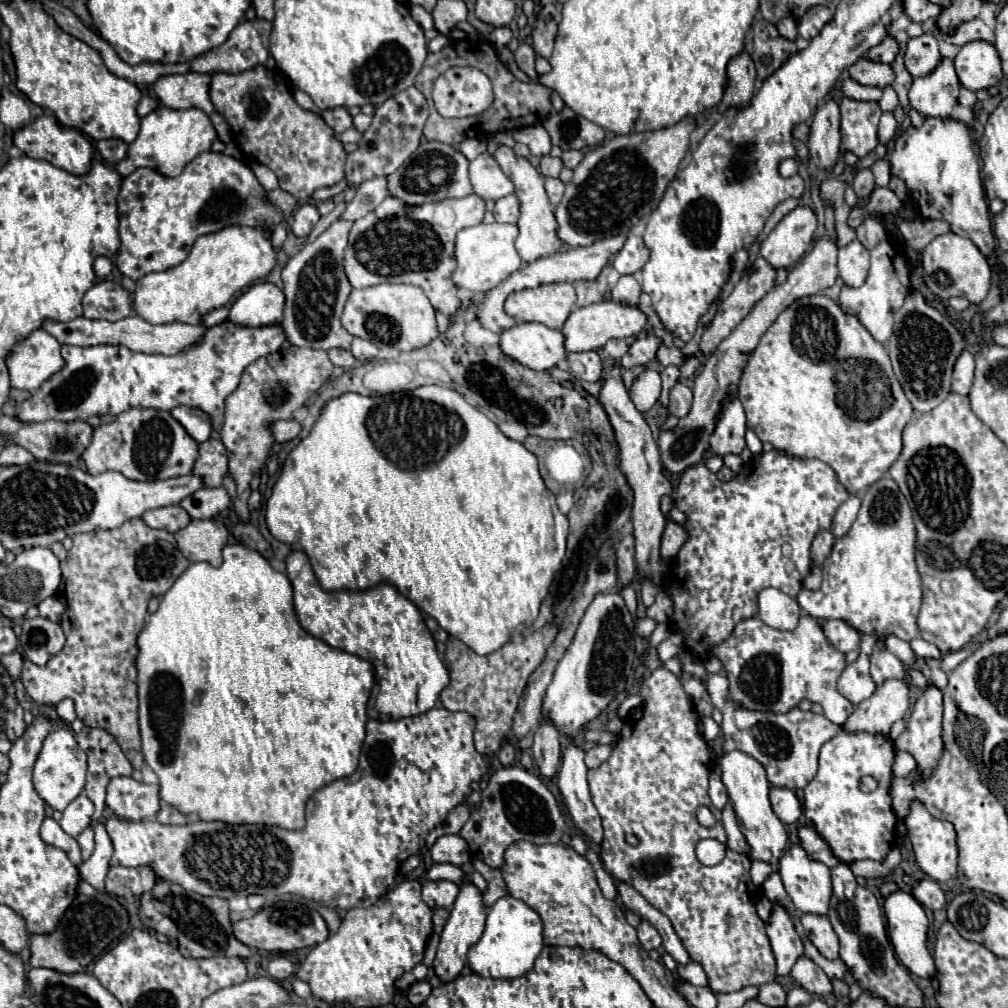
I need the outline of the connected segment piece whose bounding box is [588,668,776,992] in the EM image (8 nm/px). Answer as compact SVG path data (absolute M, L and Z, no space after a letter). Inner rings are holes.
M664 668L654 670L652 676L642 682L640 694L644 702L624 720L614 754L596 770L588 770L592 802L604 826L600 860L606 872L634 886L656 910L670 918L690 958L702 964L714 992L738 992L744 986L774 982L776 962L764 922L756 914L756 898L760 890L750 884L750 858L730 850L720 864L704 866L694 854L694 848L702 838L726 842L726 834L720 810L716 810L708 798L708 772L712 768L712 758L704 736L698 732L698 714L690 702L690 696L682 690L680 680ZM700 806L708 806L714 812L714 828L698 824L696 810ZM630 834L636 836L636 844L628 844L626 836Z

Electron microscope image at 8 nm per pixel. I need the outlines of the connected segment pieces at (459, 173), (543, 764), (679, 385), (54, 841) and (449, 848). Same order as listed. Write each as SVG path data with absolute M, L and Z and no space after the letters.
M422 142L418 150L386 180L390 196L402 200L408 206L422 206L446 198L466 198L472 194L466 156L442 142Z
M540 722L534 732L534 746L532 746L534 762L542 776L552 778L558 770L562 758L562 744L560 744L560 730L552 722Z
M676 382L676 386L670 390L670 402L668 402L670 414L684 418L690 412L690 402L692 402L692 390L684 382Z
M46 818L46 820L44 820L44 824L42 824L42 828L40 828L40 836L42 836L42 840L44 840L46 844L52 844L52 846L64 850L64 852L68 854L68 858L70 858L72 864L76 864L76 866L82 864L78 842L76 842L72 836L68 836L54 818Z
M456 834L440 836L436 844L430 848L430 854L434 862L448 862L454 866L462 866L470 860L470 850L466 846L466 840Z

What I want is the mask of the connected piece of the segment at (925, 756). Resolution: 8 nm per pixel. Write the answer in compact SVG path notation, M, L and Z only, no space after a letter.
M932 684L926 688L926 692L916 700L914 710L910 714L908 728L900 738L894 740L898 750L910 752L916 762L922 762L922 778L930 778L934 768L938 766L938 760L942 756L942 692L934 688Z

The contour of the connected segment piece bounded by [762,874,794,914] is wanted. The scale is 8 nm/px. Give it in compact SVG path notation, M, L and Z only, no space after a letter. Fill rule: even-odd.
M770 874L768 880L762 884L762 890L764 890L764 896L776 904L782 904L788 908L788 912L794 914L794 906L790 906L788 898L786 898L786 890L782 886L782 880L778 878L778 874Z

